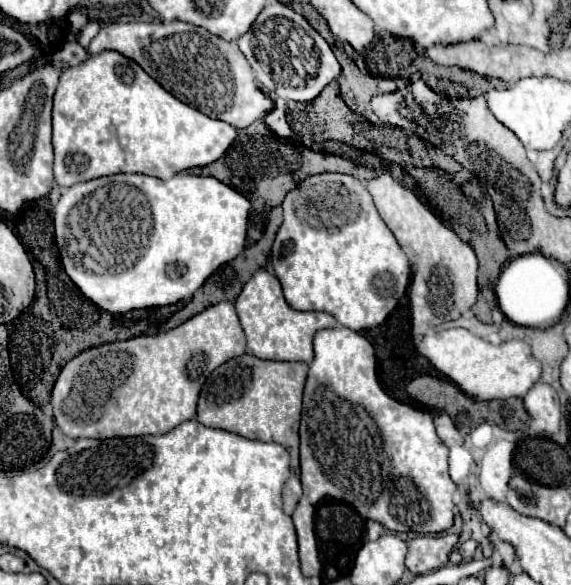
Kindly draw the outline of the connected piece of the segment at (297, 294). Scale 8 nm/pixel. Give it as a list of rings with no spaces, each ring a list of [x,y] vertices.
[[[323,173],[307,177],[283,201],[283,225],[273,243],[271,263],[273,271],[283,287],[287,303],[297,311],[325,311],[331,313],[343,327],[363,331],[381,325],[387,315],[397,307],[397,301],[405,295],[411,269],[405,253],[389,227],[377,215],[375,203],[367,187],[341,173]]]

